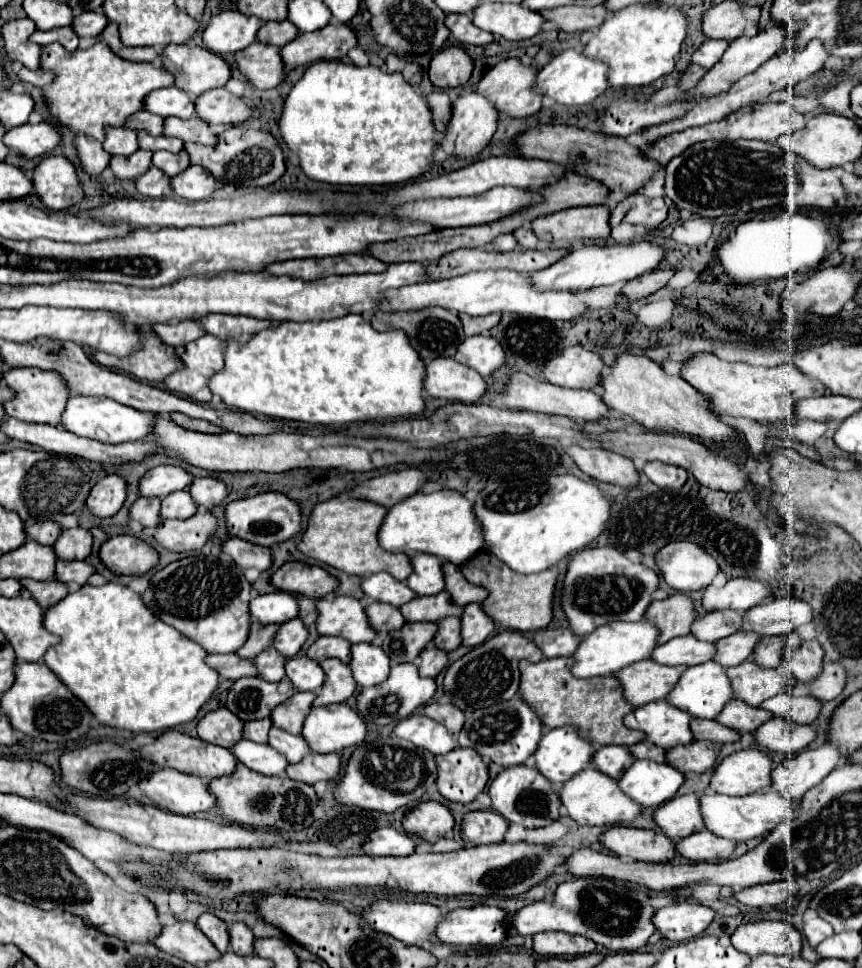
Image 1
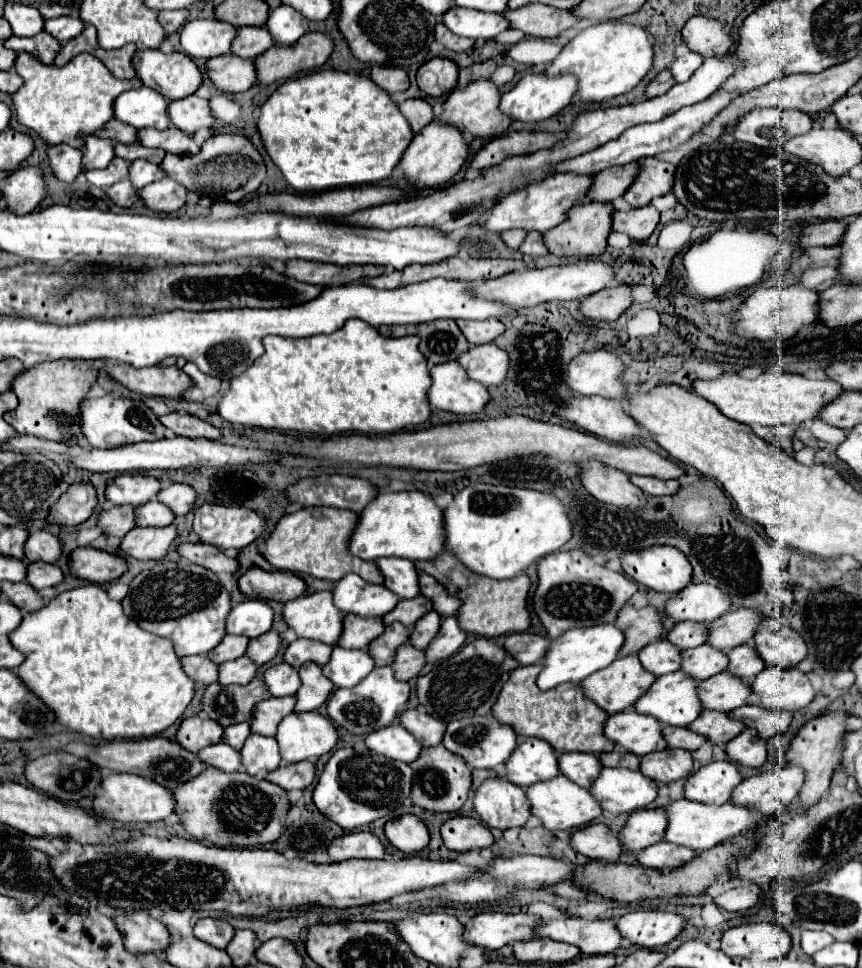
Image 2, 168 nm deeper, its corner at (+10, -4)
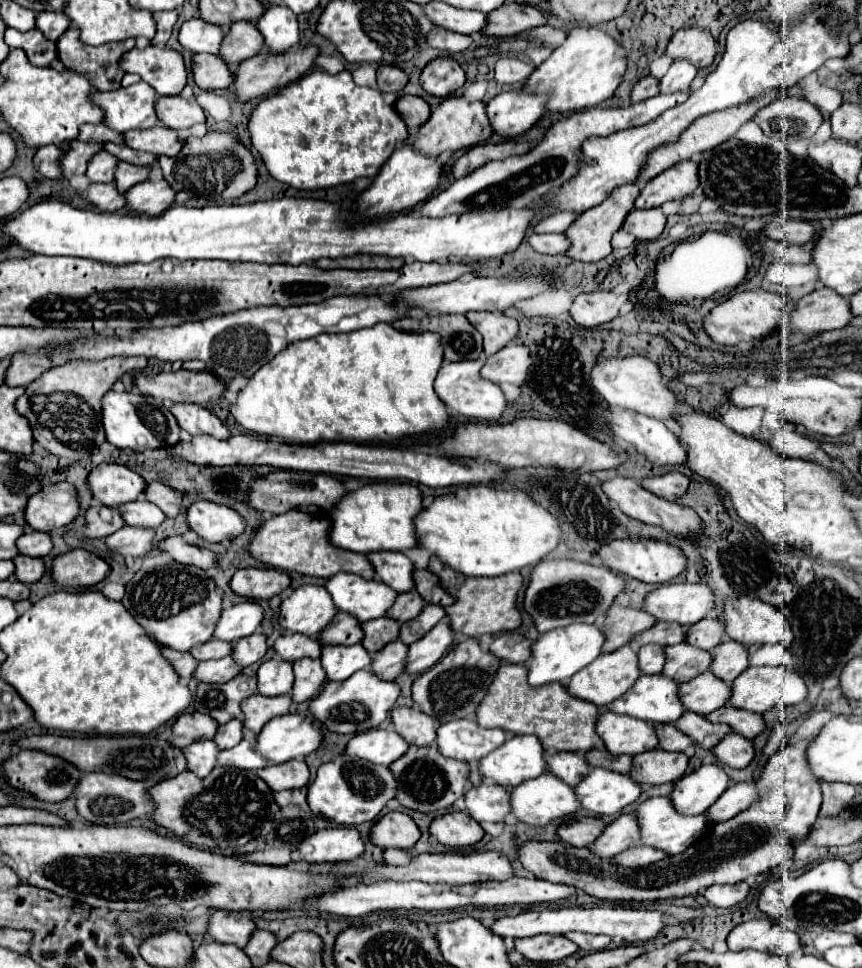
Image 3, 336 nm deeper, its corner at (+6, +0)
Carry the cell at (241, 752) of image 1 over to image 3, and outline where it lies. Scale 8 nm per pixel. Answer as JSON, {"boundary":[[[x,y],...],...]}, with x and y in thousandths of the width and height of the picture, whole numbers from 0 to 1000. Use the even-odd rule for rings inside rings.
{"boundary":[[[232,764],[216,771],[211,777],[216,783],[216,795],[225,798],[230,804],[237,804],[251,791],[251,779],[255,773],[246,764]]]}

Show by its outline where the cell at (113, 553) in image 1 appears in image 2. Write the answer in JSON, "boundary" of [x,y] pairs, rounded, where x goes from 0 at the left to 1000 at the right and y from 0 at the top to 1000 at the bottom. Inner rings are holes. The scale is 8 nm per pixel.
{"boundary":[[[100,564],[100,566],[88,566],[81,572],[81,589],[86,595],[95,599],[109,603],[125,603],[146,593],[148,583],[144,574]]]}

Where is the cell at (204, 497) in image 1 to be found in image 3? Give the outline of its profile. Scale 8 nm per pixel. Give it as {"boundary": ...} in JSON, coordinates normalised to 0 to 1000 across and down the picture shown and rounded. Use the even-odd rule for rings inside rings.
{"boundary":[[[172,498],[167,504],[167,514],[176,521],[181,521],[193,535],[204,535],[211,521],[211,510],[190,502],[188,498]]]}

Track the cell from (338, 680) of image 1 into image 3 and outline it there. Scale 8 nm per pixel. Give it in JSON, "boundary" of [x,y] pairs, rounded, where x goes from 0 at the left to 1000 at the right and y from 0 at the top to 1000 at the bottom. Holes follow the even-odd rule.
{"boundary":[[[350,680],[350,682],[343,682],[339,690],[341,690],[339,723],[346,727],[362,723],[362,719],[367,719],[378,705],[378,696],[371,682]]]}

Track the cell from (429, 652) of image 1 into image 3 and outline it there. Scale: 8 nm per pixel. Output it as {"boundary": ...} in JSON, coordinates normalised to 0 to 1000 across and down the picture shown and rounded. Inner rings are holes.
{"boundary":[[[464,661],[448,665],[443,671],[439,671],[432,680],[432,694],[441,702],[457,702],[462,696],[469,694],[469,682],[471,682],[473,667]]]}

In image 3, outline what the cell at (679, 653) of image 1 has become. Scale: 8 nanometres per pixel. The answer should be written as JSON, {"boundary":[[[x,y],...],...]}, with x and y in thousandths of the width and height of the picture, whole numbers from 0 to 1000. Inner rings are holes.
{"boundary":[[[756,665],[742,669],[740,690],[745,696],[766,696],[770,686],[773,686],[773,678],[768,678],[768,669]]]}

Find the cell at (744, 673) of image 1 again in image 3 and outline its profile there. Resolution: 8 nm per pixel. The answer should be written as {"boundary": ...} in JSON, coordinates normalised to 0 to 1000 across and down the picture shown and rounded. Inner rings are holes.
{"boundary":[[[819,692],[812,698],[787,707],[787,719],[796,733],[807,738],[824,738],[845,727],[847,707],[833,702],[824,692]]]}

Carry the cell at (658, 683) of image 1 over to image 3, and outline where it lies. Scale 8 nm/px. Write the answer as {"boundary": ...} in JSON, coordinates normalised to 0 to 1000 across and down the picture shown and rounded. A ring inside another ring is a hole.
{"boundary":[[[726,665],[724,669],[717,669],[708,676],[696,676],[689,684],[684,684],[680,690],[668,694],[659,702],[657,713],[659,713],[659,717],[664,717],[668,721],[675,721],[680,725],[687,725],[694,731],[698,731],[698,729],[708,727],[710,723],[715,723],[717,719],[722,719],[724,715],[729,715],[740,698],[742,698],[742,694],[740,694],[740,676],[731,665]]]}

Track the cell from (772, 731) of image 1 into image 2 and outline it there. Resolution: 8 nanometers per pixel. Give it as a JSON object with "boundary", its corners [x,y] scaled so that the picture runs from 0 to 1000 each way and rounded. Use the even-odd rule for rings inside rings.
{"boundary":[[[865,752],[861,758],[845,767],[842,777],[854,789],[882,793],[891,785],[891,767],[884,764],[875,752]]]}

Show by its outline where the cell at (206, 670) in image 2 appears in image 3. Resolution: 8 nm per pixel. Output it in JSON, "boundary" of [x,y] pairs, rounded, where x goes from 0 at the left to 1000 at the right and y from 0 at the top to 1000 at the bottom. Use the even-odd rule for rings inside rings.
{"boundary":[[[186,667],[186,674],[188,678],[200,686],[200,690],[204,692],[204,696],[216,705],[223,700],[223,694],[227,690],[227,682],[218,676],[218,674],[206,674],[206,671],[197,671],[193,667]]]}

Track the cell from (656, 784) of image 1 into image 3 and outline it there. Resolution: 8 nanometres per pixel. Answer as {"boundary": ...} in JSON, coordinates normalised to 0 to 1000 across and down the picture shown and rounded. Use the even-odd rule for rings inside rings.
{"boundary":[[[687,793],[673,810],[666,812],[673,833],[694,843],[719,841],[724,833],[742,822],[742,818],[742,810],[731,806],[729,800],[703,798],[703,793]]]}

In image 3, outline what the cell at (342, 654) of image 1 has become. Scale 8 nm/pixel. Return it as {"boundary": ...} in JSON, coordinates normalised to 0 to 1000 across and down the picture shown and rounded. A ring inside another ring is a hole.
{"boundary":[[[327,655],[318,663],[318,671],[327,682],[341,684],[341,682],[348,682],[353,678],[369,680],[374,674],[374,665],[369,665],[367,659],[360,659],[353,655],[339,655],[339,657]]]}

